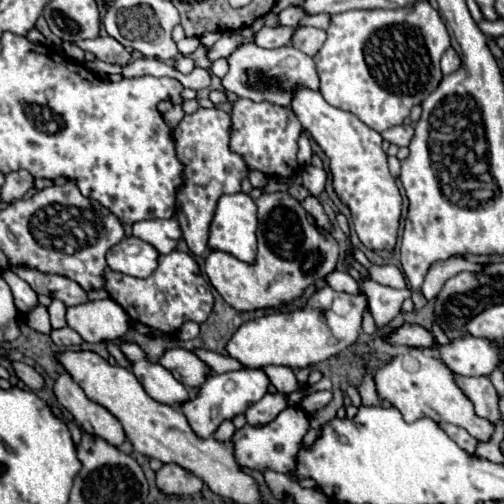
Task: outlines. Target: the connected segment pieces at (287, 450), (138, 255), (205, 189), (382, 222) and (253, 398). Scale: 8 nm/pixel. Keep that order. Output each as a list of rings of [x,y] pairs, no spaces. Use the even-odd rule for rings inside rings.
[[[290,406],[284,412],[280,412],[280,416],[266,424],[266,426],[250,426],[246,424],[242,430],[236,430],[232,442],[234,442],[234,454],[236,460],[242,468],[258,468],[258,470],[266,470],[272,468],[276,472],[292,472],[294,464],[296,464],[296,452],[302,444],[304,434],[308,432],[308,416],[306,412],[302,414],[300,406]]]
[[[136,236],[124,238],[106,254],[108,268],[136,278],[148,278],[158,266],[158,252]]]
[[[198,108],[194,114],[182,118],[182,122],[174,128],[174,140],[178,158],[186,166],[184,170],[184,186],[178,194],[178,222],[182,236],[192,254],[204,256],[208,252],[208,230],[214,216],[216,202],[222,194],[240,192],[240,182],[248,174],[244,160],[230,152],[228,148],[228,130],[230,130],[230,114],[218,108]]]
[[[296,88],[292,94],[290,110],[330,158],[334,190],[340,200],[348,204],[360,242],[372,250],[394,248],[400,224],[402,196],[396,186],[396,178],[392,178],[388,170],[386,152],[382,150],[382,136],[352,116],[352,112],[330,106],[318,90]]]
[[[238,370],[210,376],[198,390],[196,396],[178,404],[178,410],[188,418],[190,426],[200,438],[210,438],[224,420],[232,420],[238,414],[244,414],[254,402],[258,402],[268,388],[270,380],[262,370]]]

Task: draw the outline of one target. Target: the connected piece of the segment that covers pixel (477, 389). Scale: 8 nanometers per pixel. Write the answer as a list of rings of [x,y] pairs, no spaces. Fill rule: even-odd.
[[[456,376],[458,386],[464,390],[464,394],[474,402],[476,414],[482,418],[492,420],[494,424],[500,422],[500,412],[498,412],[498,396],[494,386],[486,376],[480,378],[468,378],[468,376]]]

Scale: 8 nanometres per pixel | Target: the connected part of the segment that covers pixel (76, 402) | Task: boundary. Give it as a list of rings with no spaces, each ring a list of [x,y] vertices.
[[[62,372],[56,378],[52,390],[60,406],[64,406],[74,416],[84,432],[100,436],[112,446],[120,446],[124,442],[124,430],[118,418],[112,416],[104,406],[90,400],[68,372]]]

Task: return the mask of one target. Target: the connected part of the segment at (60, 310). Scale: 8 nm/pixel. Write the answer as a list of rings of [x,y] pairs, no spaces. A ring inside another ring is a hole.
[[[54,300],[54,302],[48,306],[48,312],[50,312],[52,328],[64,328],[64,326],[66,326],[66,320],[64,320],[66,306],[64,306],[60,300]]]

